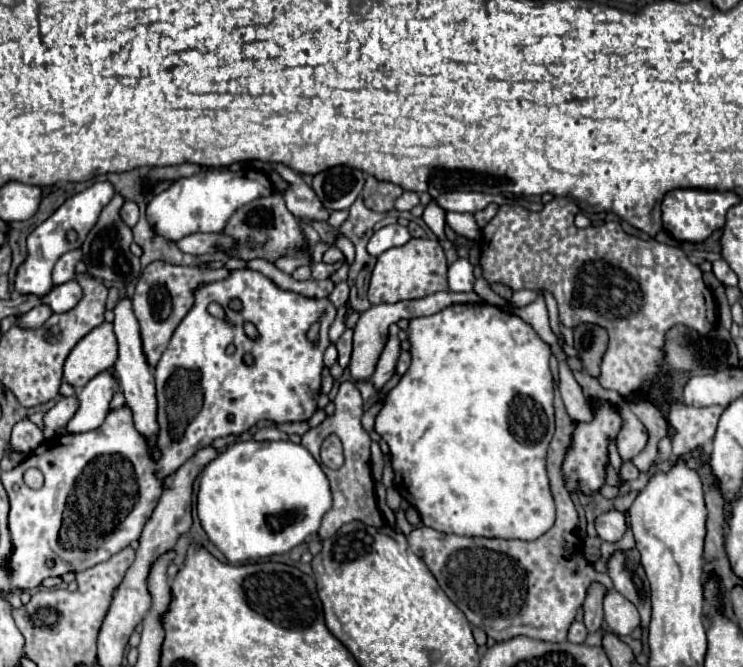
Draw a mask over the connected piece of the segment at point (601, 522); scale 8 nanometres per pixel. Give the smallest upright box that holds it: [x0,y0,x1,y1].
[596,509,626,543]

